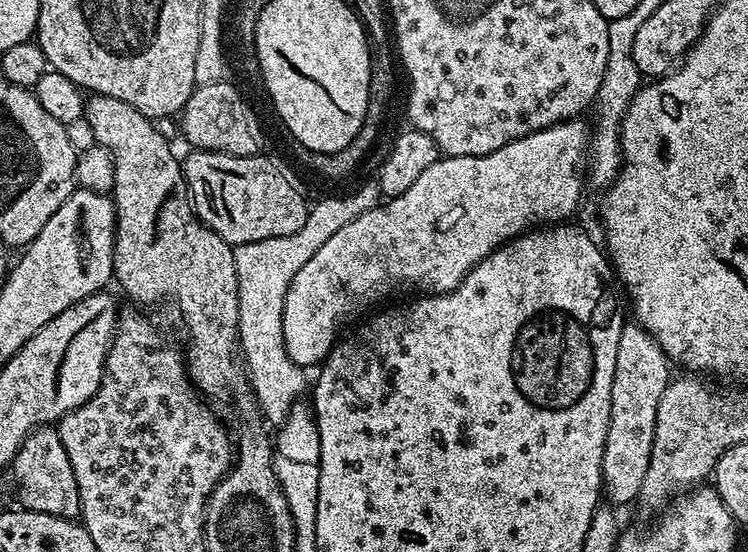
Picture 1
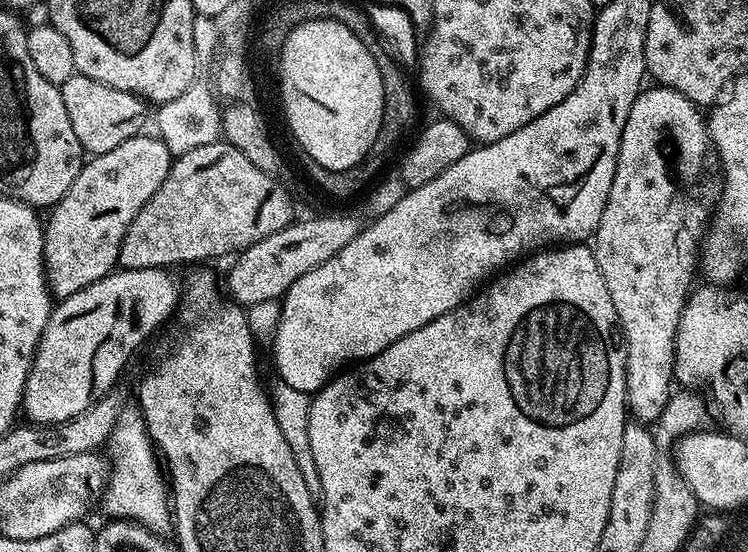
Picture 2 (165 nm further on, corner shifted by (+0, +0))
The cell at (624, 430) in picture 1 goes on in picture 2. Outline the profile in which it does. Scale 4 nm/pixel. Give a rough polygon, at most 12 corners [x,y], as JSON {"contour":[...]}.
{"contour":[[630,106],[592,253],[627,411],[674,391],[676,331],[721,191],[705,113]]}

